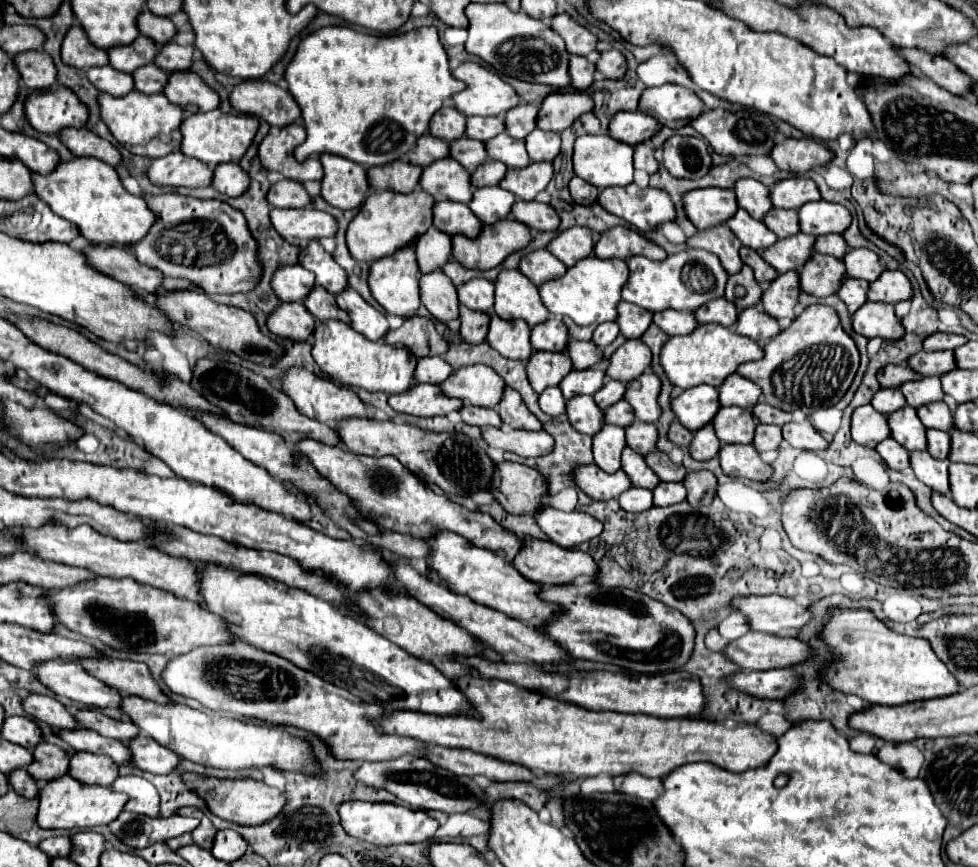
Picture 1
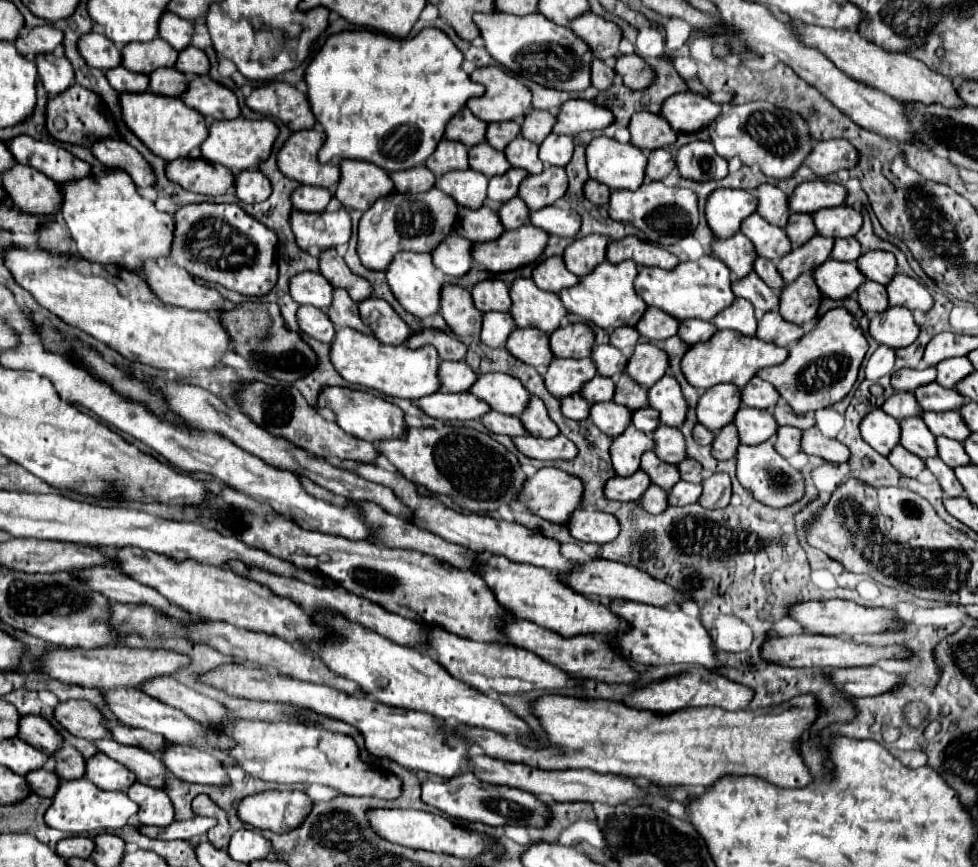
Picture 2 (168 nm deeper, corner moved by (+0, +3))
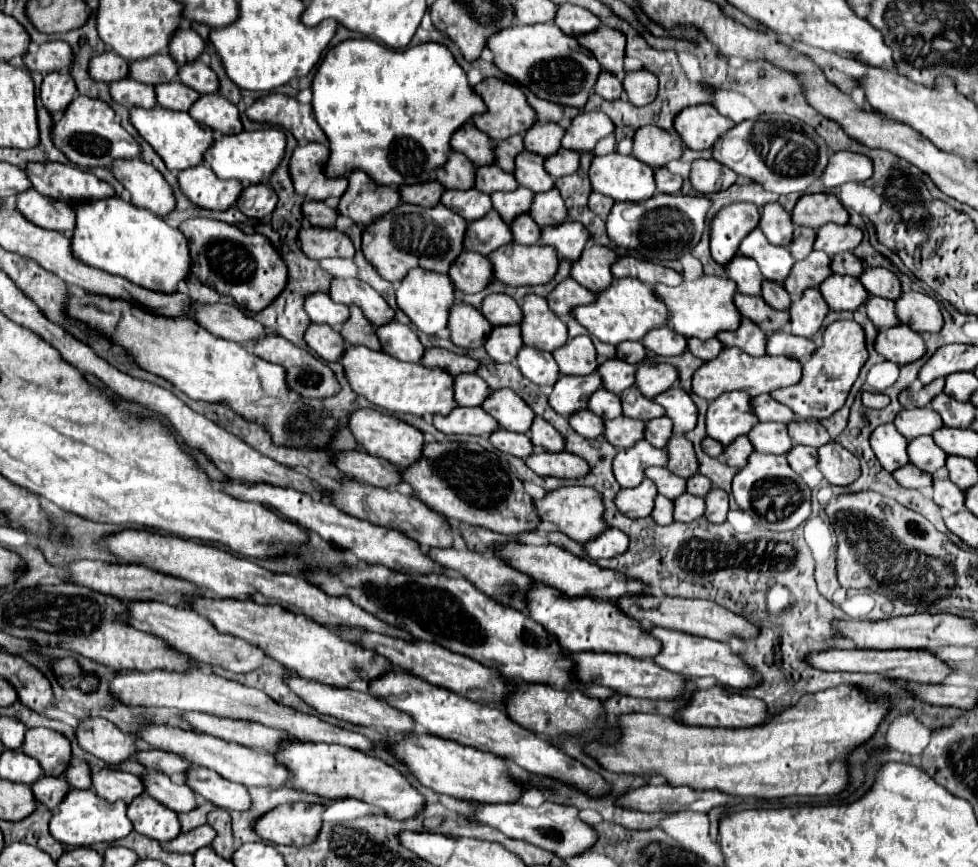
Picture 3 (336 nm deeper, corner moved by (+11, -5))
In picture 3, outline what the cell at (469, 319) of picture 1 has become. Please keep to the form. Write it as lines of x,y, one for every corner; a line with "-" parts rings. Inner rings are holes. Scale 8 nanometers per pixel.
500,325
494,327
486,339
486,351
498,363
512,363
518,351
524,347
520,325

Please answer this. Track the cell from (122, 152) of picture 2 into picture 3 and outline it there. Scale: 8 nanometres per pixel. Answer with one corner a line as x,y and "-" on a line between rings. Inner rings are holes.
118,161
112,173
130,191
134,205
156,215
170,215
176,209
176,197
162,173
152,165
138,161

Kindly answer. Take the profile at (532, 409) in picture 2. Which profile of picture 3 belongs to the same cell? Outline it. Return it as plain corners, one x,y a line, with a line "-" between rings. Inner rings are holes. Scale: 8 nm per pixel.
542,417
534,419
534,425
530,429
530,439
534,441
534,447
538,451
550,451
550,453
562,453
566,449
564,437

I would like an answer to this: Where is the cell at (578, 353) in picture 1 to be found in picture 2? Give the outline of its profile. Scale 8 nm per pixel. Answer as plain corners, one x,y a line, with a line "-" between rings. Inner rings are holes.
593,345
591,359
597,367
597,373
605,375
605,377
623,373
623,369
627,365
627,357
621,355
613,345

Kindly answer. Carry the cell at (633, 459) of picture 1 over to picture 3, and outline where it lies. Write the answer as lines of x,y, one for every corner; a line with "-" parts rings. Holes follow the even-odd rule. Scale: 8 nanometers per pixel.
650,467
646,469
646,477
658,485
658,493
668,499
678,499
686,493
686,479
670,473
666,467

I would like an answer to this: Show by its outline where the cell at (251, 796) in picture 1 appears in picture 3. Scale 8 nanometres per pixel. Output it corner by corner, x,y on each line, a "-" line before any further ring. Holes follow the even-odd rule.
316,803
276,807
258,819
254,829
268,843
292,845
298,849
308,847
318,839
322,827
322,811
324,805

